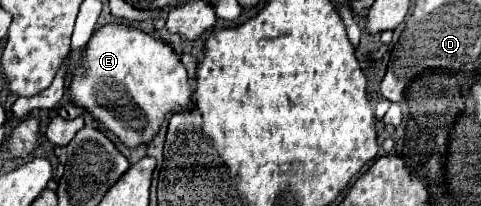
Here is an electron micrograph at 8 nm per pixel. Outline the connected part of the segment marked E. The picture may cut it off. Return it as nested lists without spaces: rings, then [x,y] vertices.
[[[110,22],[100,26],[88,40],[80,66],[68,86],[70,102],[92,114],[96,124],[112,132],[124,146],[148,144],[166,114],[190,106],[192,88],[186,68],[168,42],[162,42],[140,28]]]

